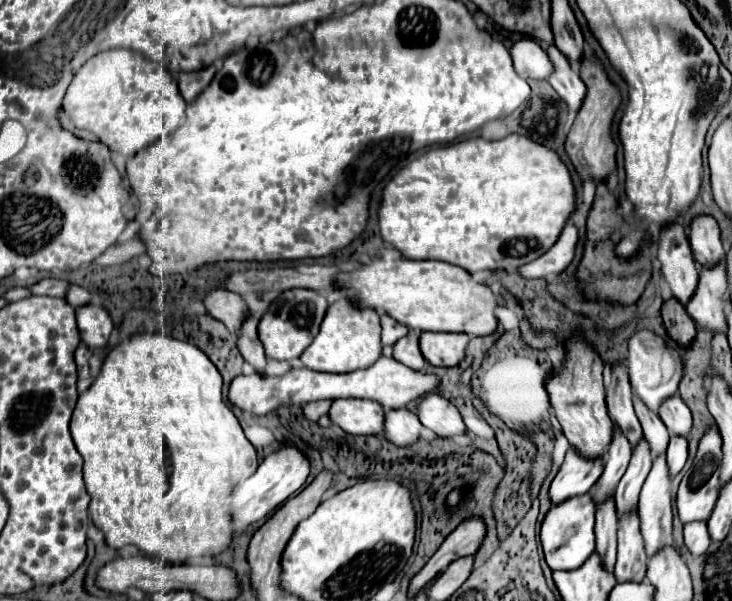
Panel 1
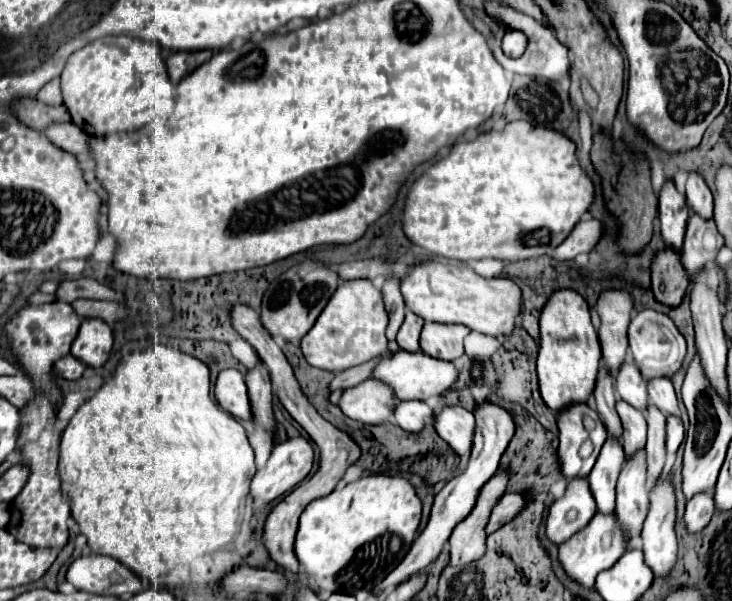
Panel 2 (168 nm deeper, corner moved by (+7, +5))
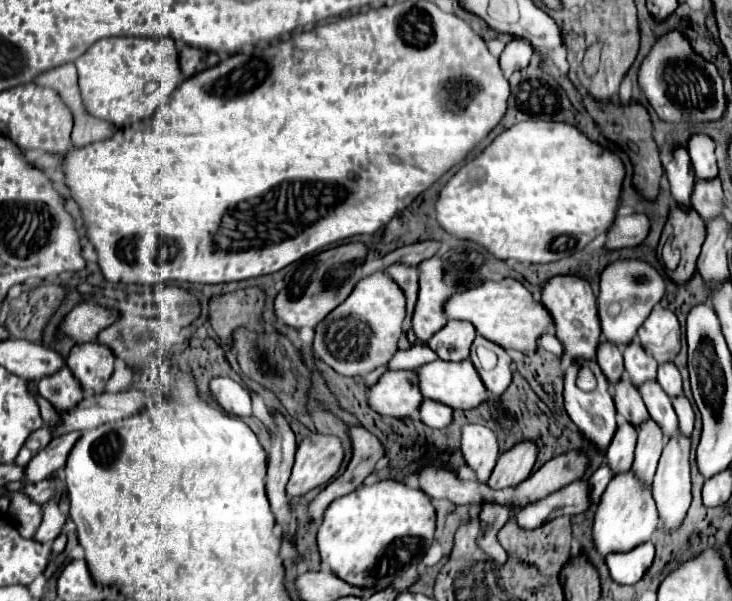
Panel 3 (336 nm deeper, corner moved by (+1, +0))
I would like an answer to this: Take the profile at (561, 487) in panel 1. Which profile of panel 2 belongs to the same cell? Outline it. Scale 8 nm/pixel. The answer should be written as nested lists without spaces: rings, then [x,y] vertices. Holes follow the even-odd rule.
[[[588,405],[572,407],[572,411],[564,411],[564,415],[558,415],[558,429],[560,429],[560,447],[558,447],[558,459],[560,459],[560,471],[566,479],[584,479],[590,475],[596,457],[606,441],[606,431],[596,415]],[[584,417],[594,419],[594,429],[584,427]],[[590,441],[594,451],[588,457],[580,455],[580,447]]]

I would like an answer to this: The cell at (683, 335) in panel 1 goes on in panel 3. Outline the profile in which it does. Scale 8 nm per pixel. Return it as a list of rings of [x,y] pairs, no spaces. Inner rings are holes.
[[[680,206],[670,210],[658,248],[664,246],[668,236],[674,236],[676,238],[674,246],[680,248],[680,264],[670,274],[670,278],[676,284],[688,282],[696,270],[696,260],[700,256],[700,248],[702,248],[704,236],[706,236],[706,228],[704,228],[700,214],[694,208],[684,210]]]

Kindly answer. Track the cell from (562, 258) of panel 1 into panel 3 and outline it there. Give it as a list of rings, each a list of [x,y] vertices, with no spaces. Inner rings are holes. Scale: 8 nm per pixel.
[[[646,214],[636,216],[618,216],[614,226],[606,232],[606,248],[618,250],[628,246],[638,246],[646,240],[650,232],[650,220]]]

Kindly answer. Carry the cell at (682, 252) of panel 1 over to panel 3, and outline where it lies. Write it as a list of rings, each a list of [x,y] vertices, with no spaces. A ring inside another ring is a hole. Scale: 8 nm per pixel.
[[[676,146],[672,156],[674,156],[672,162],[666,166],[666,176],[670,180],[672,196],[680,206],[690,208],[690,192],[694,188],[694,170],[692,170],[686,146]]]

